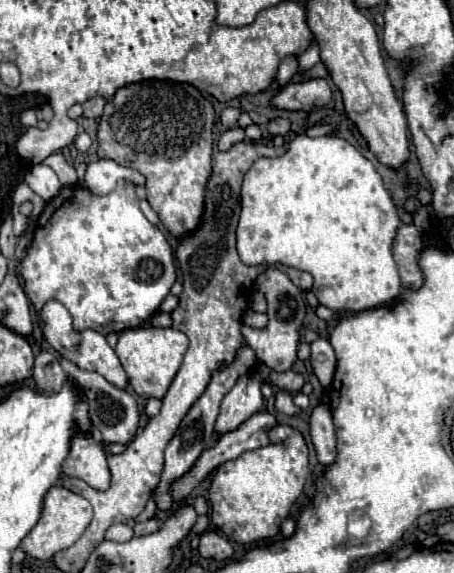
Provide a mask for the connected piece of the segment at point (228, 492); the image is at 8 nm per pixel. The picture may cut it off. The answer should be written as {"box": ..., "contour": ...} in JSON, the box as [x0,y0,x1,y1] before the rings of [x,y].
{"box":[209,424,309,544],"contour":[[[277,424],[269,430],[269,440],[269,446],[243,452],[239,458],[221,464],[209,486],[211,522],[239,544],[279,534],[279,526],[295,498],[299,498],[309,472],[309,452],[299,430]]]}

